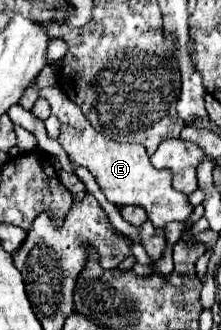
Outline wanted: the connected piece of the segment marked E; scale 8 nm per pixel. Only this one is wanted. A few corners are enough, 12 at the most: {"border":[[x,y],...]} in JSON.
{"border":[[59,84],[45,87],[58,142],[108,202],[140,206],[154,228],[186,222],[144,146],[96,132]]}

